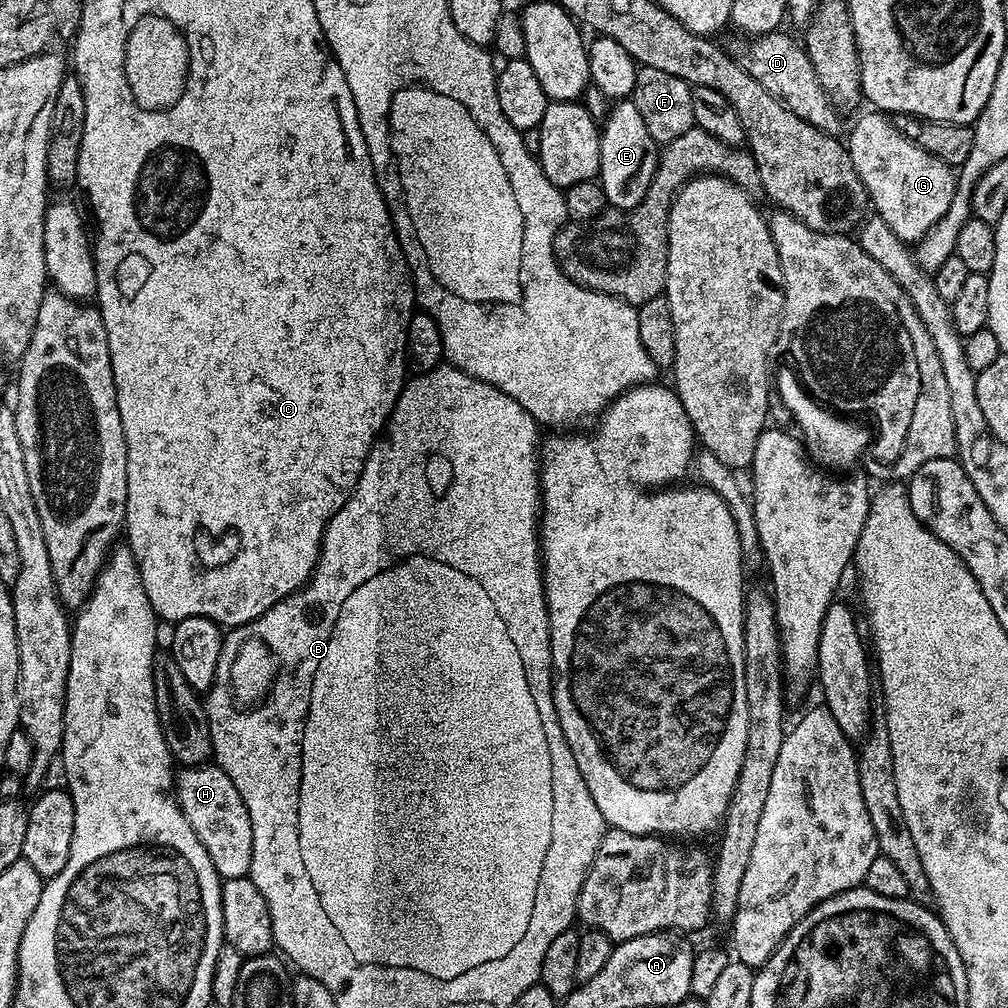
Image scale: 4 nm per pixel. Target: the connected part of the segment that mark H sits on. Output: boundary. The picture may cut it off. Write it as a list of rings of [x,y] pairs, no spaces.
[[[209,762],[199,768],[181,767],[174,776],[174,791],[186,822],[198,834],[198,842],[206,846],[206,854],[210,854],[210,862],[214,862],[221,881],[248,876],[250,854],[254,854],[254,830],[250,830],[250,814],[234,782],[215,763]]]

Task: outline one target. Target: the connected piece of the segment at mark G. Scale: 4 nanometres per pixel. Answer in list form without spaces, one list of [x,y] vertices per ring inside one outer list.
[[[868,110],[865,116],[858,117],[852,133],[846,139],[846,147],[858,178],[868,191],[868,199],[875,215],[880,216],[882,222],[886,222],[886,226],[890,226],[890,230],[894,230],[900,240],[919,242],[942,218],[942,214],[950,210],[950,202],[956,193],[957,173],[946,162],[934,158],[934,154],[922,150],[913,140],[902,135],[885,113]]]

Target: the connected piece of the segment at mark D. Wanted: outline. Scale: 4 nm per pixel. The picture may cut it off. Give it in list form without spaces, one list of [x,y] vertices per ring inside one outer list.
[[[784,30],[767,32],[764,36],[755,37],[748,48],[748,53],[742,56],[744,68],[774,98],[778,98],[791,112],[798,114],[802,122],[810,122],[822,132],[839,133],[841,113],[828,101],[827,94],[818,82],[818,74],[814,74],[814,66],[808,53],[799,43],[796,44],[784,33]]]

